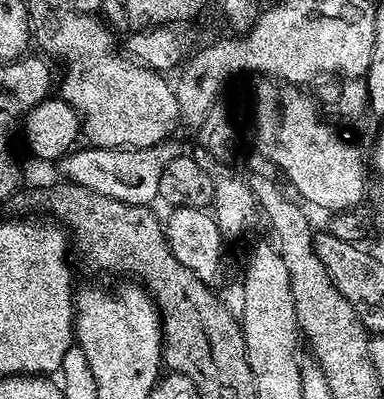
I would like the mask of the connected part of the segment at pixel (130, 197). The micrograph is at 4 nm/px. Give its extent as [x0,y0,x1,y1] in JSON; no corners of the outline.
[56,141,183,206]

